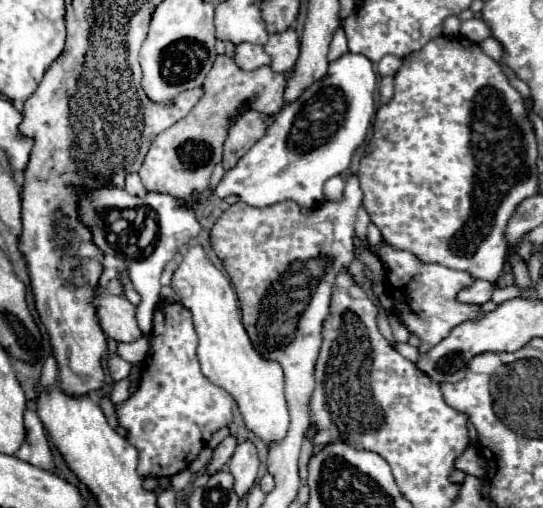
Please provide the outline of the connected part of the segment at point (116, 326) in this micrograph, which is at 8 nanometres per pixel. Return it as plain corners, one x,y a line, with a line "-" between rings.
100,294
96,302
96,316
106,336
116,342
134,342
142,336
136,316
136,308
124,296

